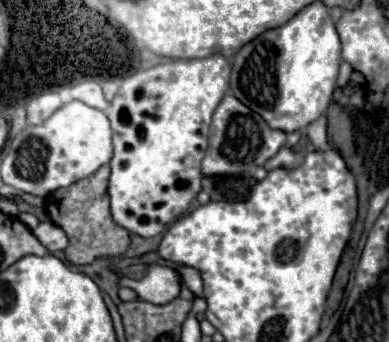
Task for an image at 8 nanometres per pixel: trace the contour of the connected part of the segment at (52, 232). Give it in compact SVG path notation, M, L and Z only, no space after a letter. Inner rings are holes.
M40 222L32 232L48 248L48 252L58 252L68 246L68 238L64 230L52 222Z

